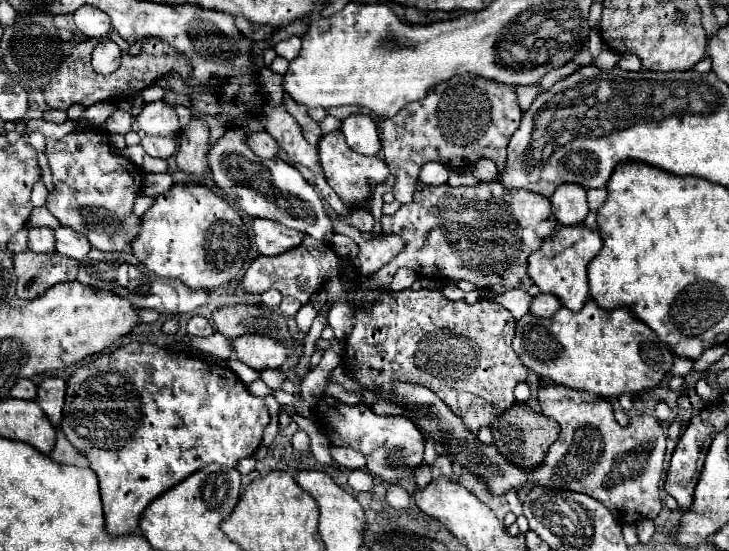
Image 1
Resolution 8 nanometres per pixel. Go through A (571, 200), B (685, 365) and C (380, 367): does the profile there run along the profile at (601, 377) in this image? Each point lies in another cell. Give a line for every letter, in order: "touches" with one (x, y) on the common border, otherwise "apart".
A: apart
B: touches (671, 366)
C: touches (514, 350)

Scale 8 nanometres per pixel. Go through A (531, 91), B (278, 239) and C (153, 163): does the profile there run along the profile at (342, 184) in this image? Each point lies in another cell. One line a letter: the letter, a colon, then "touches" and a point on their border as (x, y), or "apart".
A: apart
B: apart
C: apart

